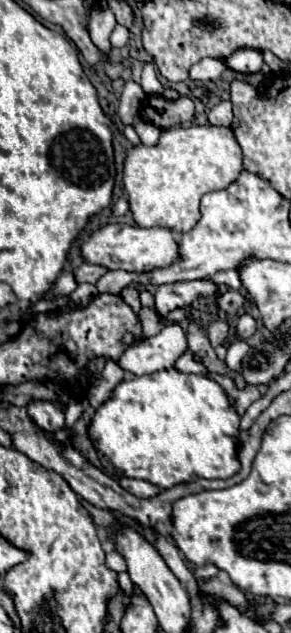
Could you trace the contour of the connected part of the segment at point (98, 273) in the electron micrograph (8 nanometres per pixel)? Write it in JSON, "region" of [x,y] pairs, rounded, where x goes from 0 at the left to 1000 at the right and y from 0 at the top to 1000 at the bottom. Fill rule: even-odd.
{"region":[[[278,417],[271,423],[258,423],[251,427],[251,433],[258,433],[258,439],[265,439],[265,445],[278,449],[278,445],[313,445],[313,449],[326,449],[354,433],[368,433],[375,427],[361,423],[361,420],[326,420],[326,417]]]}

